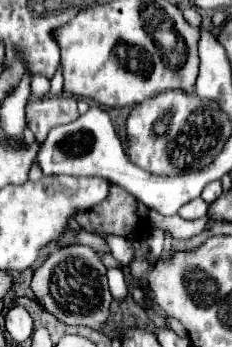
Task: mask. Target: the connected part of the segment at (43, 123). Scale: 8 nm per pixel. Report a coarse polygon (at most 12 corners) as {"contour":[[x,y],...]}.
{"contour":[[34,98],[26,124],[38,142],[76,118],[76,98]]}

